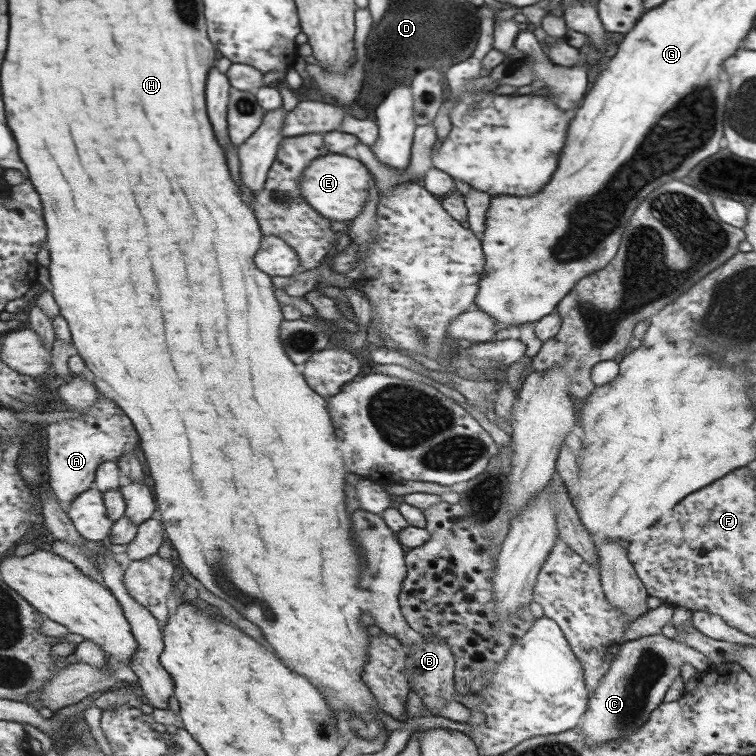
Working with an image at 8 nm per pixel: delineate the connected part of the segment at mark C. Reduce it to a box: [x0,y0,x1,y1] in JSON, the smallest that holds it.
[578,634,714,746]

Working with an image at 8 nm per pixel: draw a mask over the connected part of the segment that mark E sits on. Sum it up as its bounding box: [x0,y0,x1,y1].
[301,153,373,223]

